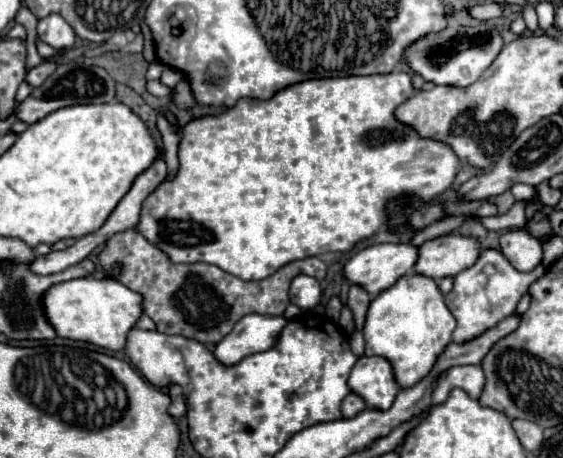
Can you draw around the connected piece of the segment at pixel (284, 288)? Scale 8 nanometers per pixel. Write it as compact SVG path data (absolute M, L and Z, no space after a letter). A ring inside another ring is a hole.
M134 229L110 237L104 249L98 253L98 263L106 279L116 279L142 295L142 309L156 323L156 331L164 335L182 335L208 347L222 341L244 315L282 315L290 303L290 281L296 275L326 273L326 265L320 257L306 257L286 263L266 279L242 281L210 263L174 265L156 247L150 247L150 243L146 243L146 239L142 239L142 235L138 235ZM116 265L120 267L118 275L112 273Z

